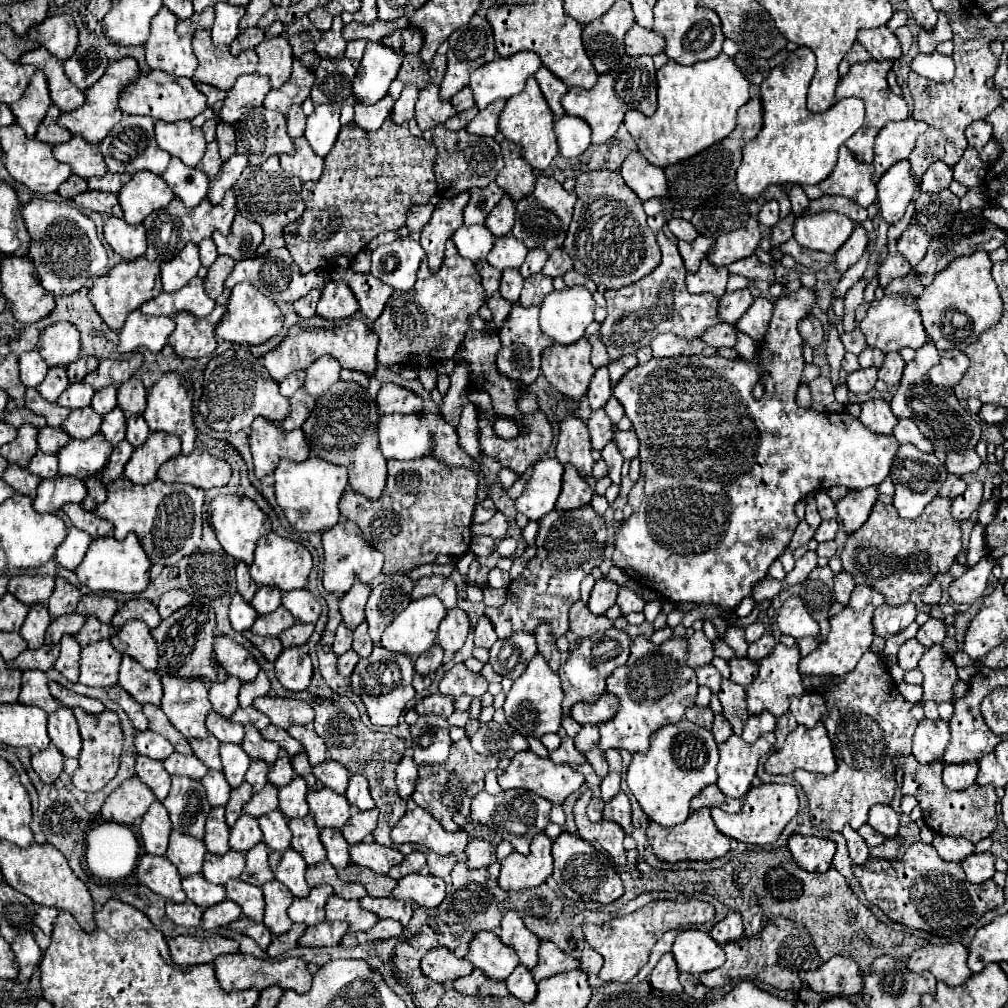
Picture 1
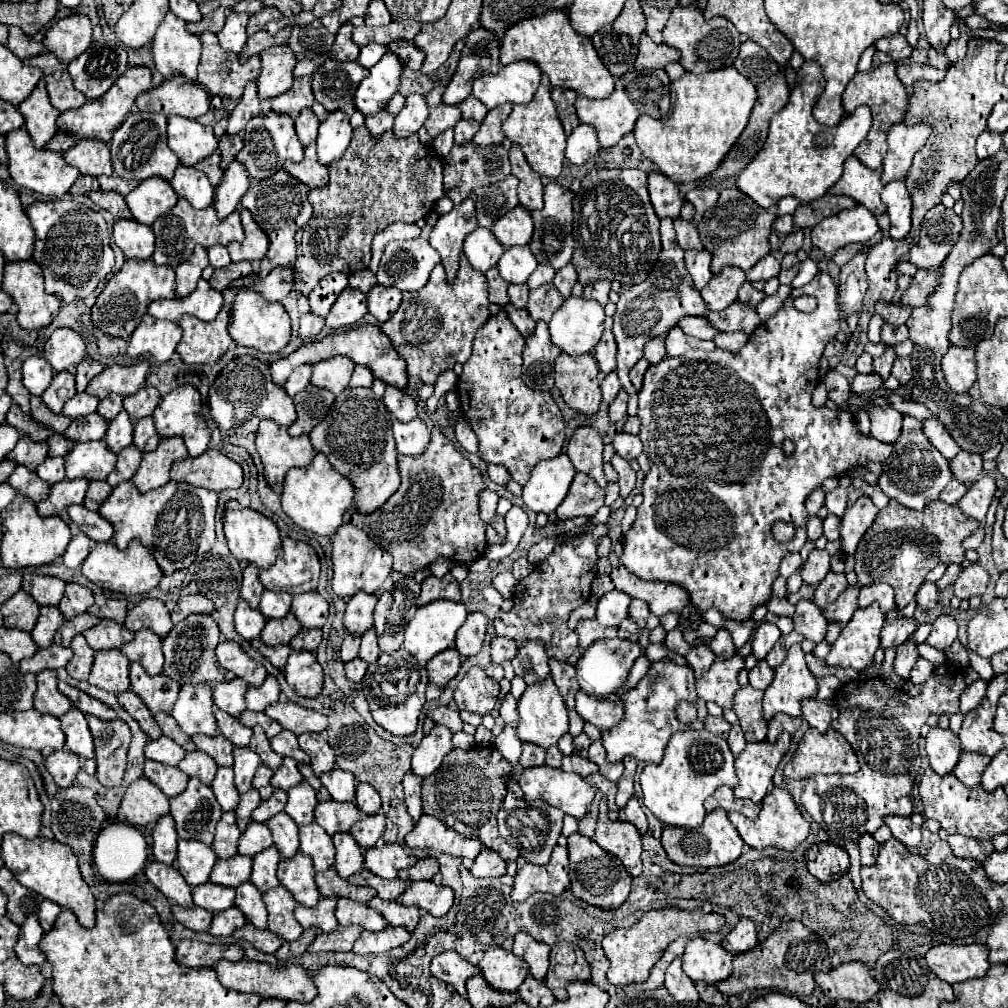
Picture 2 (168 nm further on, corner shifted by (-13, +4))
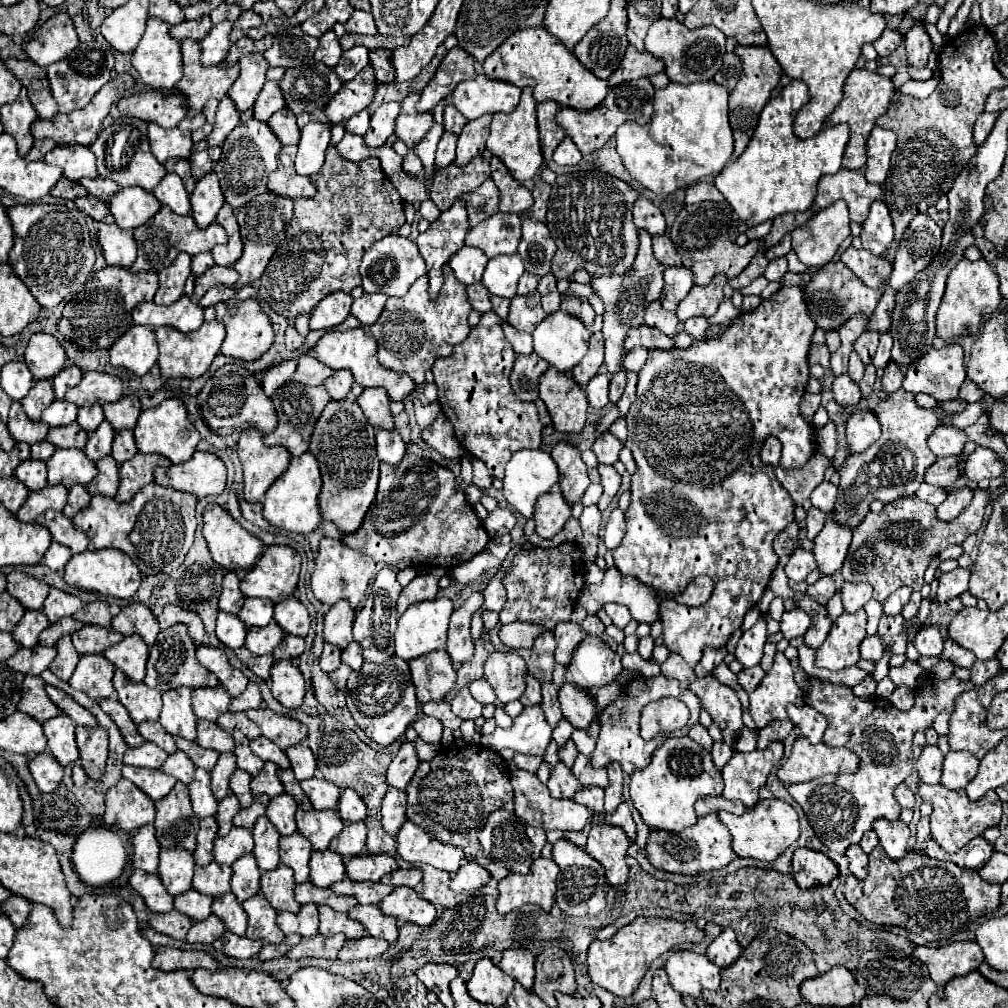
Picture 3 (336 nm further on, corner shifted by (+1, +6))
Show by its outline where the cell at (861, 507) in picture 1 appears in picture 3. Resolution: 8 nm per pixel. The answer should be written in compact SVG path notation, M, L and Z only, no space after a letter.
M829 515L825 527L813 541L813 555L817 561L817 569L821 575L833 575L837 569L841 569L843 559L847 555L849 543L851 543L851 531L847 527L841 527L833 521Z

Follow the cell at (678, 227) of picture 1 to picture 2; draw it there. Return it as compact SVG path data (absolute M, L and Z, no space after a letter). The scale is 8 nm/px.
M679 217L673 223L675 223L675 231L677 231L677 241L683 249L697 249L697 251L703 249L701 239L699 239L699 231L691 221Z

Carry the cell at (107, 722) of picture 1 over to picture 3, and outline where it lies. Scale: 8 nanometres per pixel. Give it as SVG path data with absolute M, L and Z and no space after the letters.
M75 727L75 735L79 747L79 763L85 769L87 777L101 777L109 749L107 731L101 727Z

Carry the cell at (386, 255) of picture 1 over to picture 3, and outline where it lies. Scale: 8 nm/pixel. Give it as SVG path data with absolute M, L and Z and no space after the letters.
M391 235L385 237L381 241L375 241L373 247L365 253L363 261L361 261L361 279L363 279L363 289L365 293L383 293L387 297L403 297L409 287L421 277L425 275L425 261L419 255L419 249L413 241L399 237L399 235Z

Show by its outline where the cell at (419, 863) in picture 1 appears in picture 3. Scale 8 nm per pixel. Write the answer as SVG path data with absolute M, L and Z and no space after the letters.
M417 867L411 869L397 869L395 873L391 873L391 885L393 887L415 887L421 881L423 873Z

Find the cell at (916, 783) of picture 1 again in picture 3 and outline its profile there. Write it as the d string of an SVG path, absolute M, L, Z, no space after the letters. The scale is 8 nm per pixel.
M921 783L917 793L921 795L923 801L933 805L933 815L931 815L931 837L949 853L957 853L965 843L969 843L973 837L981 835L987 827L993 827L1001 819L1001 801L995 791L989 791L983 799L979 801L969 801L965 789L949 791L947 787L939 785L925 785Z

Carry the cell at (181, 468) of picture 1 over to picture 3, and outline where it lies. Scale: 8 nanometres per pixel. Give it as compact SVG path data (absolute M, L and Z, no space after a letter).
M197 451L191 461L171 467L155 469L155 483L161 487L173 487L195 497L219 495L225 489L227 469L223 461L213 453Z

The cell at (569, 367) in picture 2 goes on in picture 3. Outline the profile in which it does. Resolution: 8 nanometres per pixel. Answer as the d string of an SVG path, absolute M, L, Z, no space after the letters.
M551 367L539 381L539 397L545 403L557 431L583 431L589 403L585 391L569 375L563 375Z

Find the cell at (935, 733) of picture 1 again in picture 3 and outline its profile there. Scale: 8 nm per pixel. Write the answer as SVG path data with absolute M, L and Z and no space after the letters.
M925 745L917 763L915 763L915 769L917 769L917 775L923 783L929 783L929 785L937 785L939 783L939 777L941 777L941 765L943 765L943 759L945 755L939 751L939 747L933 747L933 745Z

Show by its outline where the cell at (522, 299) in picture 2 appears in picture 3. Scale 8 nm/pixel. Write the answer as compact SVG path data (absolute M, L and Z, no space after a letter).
M491 297L491 303L493 303L493 311L501 317L501 319L505 319L507 317L507 313L509 313L509 305L511 305L511 301L507 301L507 299L501 299L501 297Z

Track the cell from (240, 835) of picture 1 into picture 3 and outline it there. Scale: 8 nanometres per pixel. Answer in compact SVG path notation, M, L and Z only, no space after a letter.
M233 827L227 837L217 837L215 847L213 847L213 857L217 863L231 865L235 863L241 855L249 853L253 849L253 835L249 829Z

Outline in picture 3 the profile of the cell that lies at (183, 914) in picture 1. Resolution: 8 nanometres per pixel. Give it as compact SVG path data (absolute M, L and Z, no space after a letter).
M173 909L169 913L149 913L149 925L163 935L183 941L191 927L191 919Z

